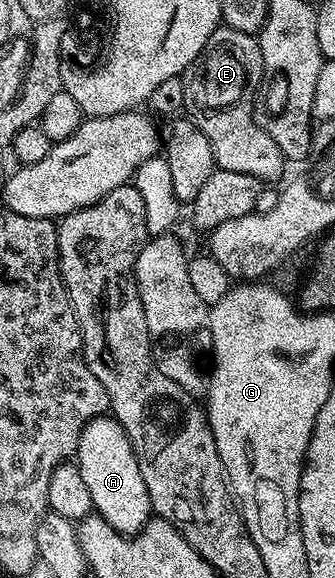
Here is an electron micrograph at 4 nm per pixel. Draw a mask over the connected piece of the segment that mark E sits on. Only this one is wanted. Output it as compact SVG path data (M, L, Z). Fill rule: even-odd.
M220 25L219 29L209 36L205 48L201 48L197 60L189 64L189 68L183 71L181 77L185 84L183 110L186 117L195 122L201 132L205 132L205 140L209 140L209 148L213 148L213 160L218 169L245 172L245 176L257 176L264 184L274 183L271 182L274 178L282 176L285 159L281 148L262 125L255 123L255 93L259 90L259 81L265 77L263 57L256 35L237 32L233 28Z

